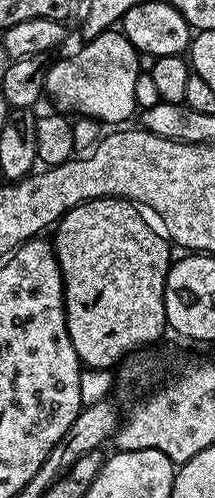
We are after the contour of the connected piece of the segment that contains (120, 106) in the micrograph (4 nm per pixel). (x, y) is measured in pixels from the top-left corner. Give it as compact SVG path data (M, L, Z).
M121 31L102 32L96 38L86 40L79 52L66 56L46 69L45 99L55 104L57 111L78 112L79 117L101 122L103 125L122 126L130 115L135 115L136 78L140 71L140 53L128 42Z

